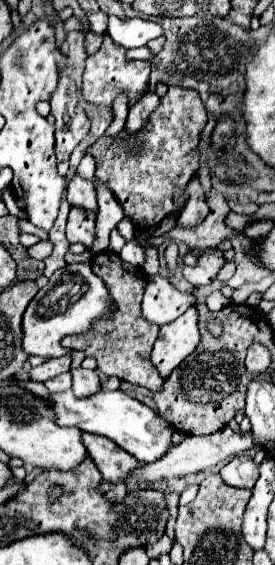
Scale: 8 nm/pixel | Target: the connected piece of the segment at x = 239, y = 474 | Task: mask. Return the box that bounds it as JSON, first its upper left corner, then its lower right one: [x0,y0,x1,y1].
[220,454,258,488]

